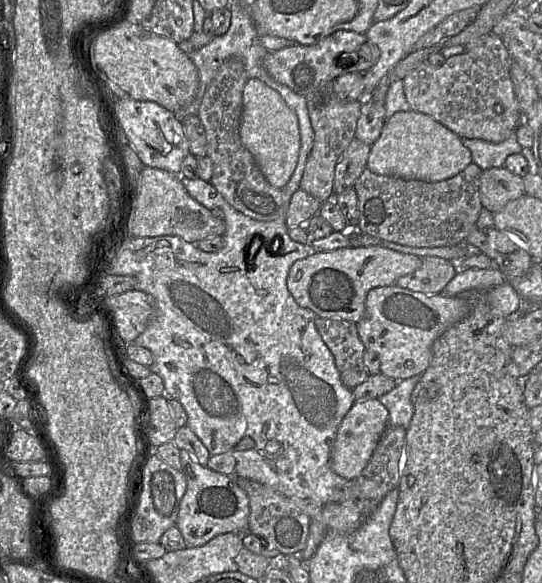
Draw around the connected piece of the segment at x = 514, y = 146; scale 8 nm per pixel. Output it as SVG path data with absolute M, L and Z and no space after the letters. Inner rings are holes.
M514 132L498 143L470 138L462 138L462 143L471 152L473 162L481 170L504 167L508 156L521 153L523 150Z

